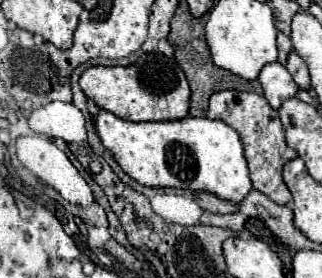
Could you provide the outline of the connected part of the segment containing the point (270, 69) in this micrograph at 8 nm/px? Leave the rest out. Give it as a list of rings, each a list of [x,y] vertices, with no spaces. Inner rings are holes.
[[[280,63],[264,65],[258,75],[258,81],[264,89],[264,97],[268,99],[268,103],[274,109],[278,109],[282,105],[282,101],[294,97],[298,91],[298,85],[292,81],[292,75]]]

